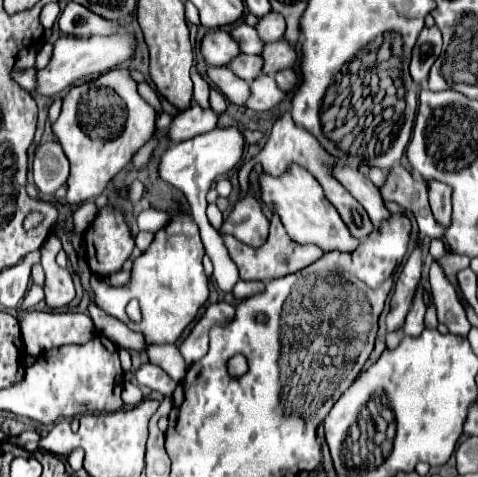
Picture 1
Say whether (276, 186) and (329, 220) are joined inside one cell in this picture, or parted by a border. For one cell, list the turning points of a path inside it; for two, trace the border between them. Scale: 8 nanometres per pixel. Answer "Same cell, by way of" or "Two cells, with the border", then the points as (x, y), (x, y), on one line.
Same cell, by way of (303, 209)

